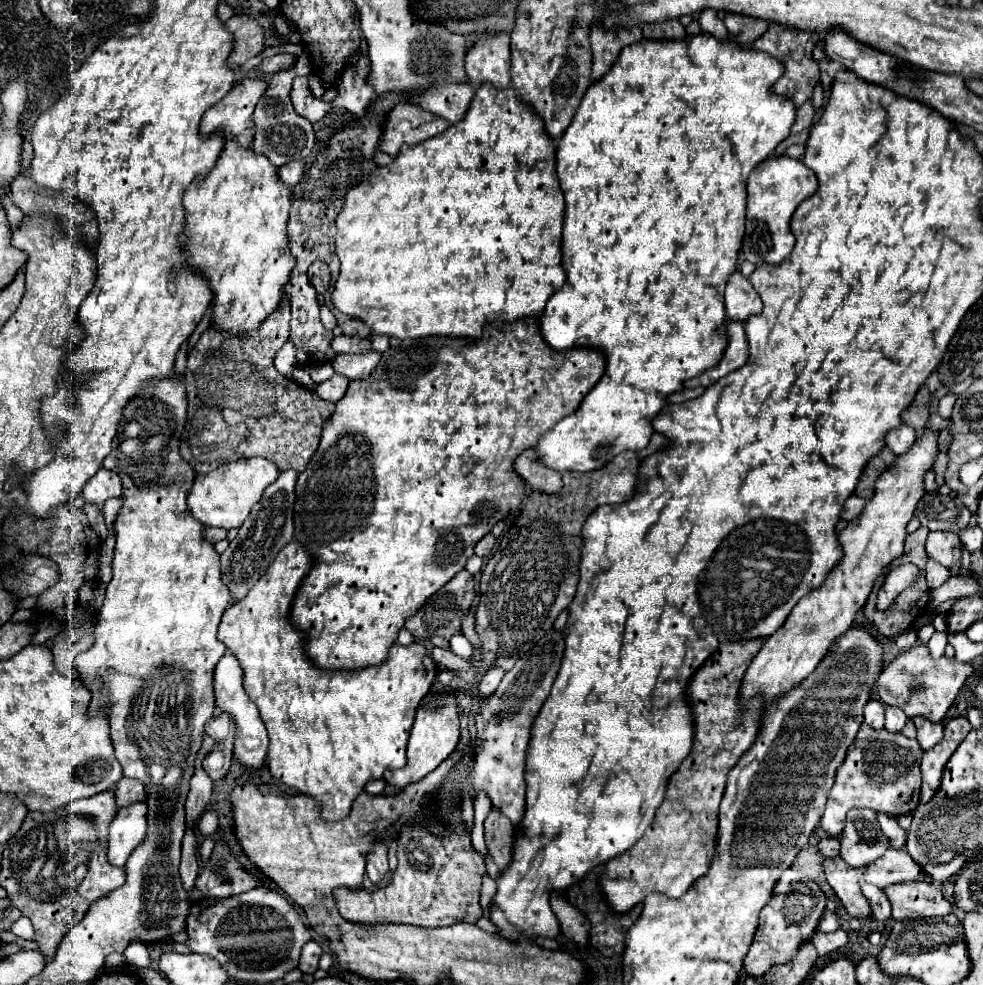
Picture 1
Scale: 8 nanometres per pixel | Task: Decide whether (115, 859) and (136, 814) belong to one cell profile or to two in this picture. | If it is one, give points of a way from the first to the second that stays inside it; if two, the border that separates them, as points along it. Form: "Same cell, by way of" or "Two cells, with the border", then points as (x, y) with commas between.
Same cell, by way of (129, 839)

